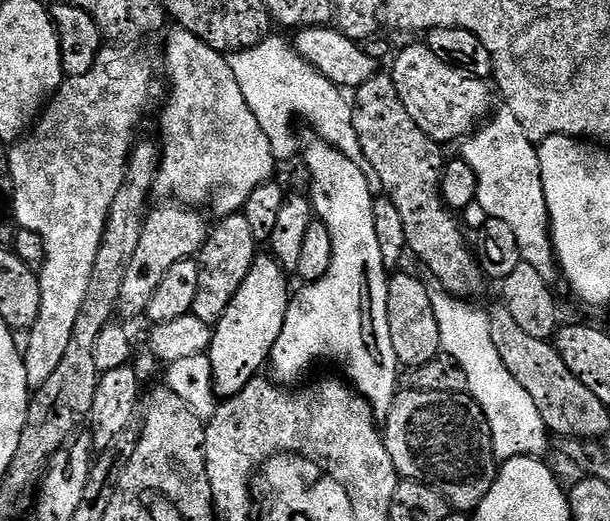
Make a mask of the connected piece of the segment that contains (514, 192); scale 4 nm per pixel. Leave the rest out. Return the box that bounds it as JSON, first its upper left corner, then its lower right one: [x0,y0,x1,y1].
[460,109,552,271]

